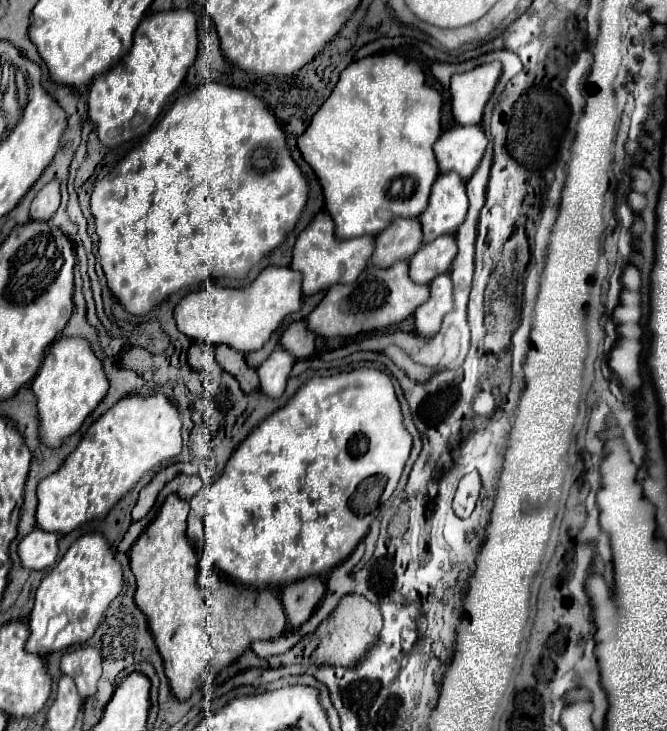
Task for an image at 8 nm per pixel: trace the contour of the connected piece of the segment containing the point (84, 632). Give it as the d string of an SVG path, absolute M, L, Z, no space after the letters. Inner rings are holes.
M90 533L76 539L62 557L62 561L46 573L36 589L34 607L28 621L30 637L26 641L26 651L44 657L52 651L88 641L120 589L122 565L116 561L104 535Z

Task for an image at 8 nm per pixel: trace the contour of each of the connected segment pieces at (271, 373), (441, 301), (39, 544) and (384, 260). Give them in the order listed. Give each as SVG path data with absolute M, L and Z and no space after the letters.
M274 349L274 353L256 369L260 377L260 391L272 399L278 399L284 393L288 375L292 371L294 357L284 349Z
M448 273L436 275L430 281L430 299L420 305L414 313L416 321L416 335L424 339L432 339L442 325L442 319L446 313L454 309L454 299L452 299L452 281Z
M34 529L28 533L20 545L18 545L18 555L22 561L22 567L26 569L46 569L54 565L56 555L58 555L58 535L48 533L42 529Z
M396 217L384 233L376 235L372 263L376 267L392 267L396 261L408 261L422 245L422 229L418 219Z

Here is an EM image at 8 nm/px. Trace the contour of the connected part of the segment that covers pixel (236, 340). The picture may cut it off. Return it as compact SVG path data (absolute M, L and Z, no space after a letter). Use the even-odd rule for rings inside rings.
M270 265L256 281L242 289L210 287L198 293L186 295L174 309L176 327L188 339L206 341L208 345L230 345L238 353L252 353L262 349L270 335L278 329L282 319L300 309L302 289L300 273L290 267Z

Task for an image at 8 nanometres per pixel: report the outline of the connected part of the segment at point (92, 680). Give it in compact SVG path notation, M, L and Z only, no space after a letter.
M84 645L74 651L64 653L60 669L62 669L62 673L66 673L74 679L82 699L92 697L96 693L96 685L102 675L102 659L94 647Z

